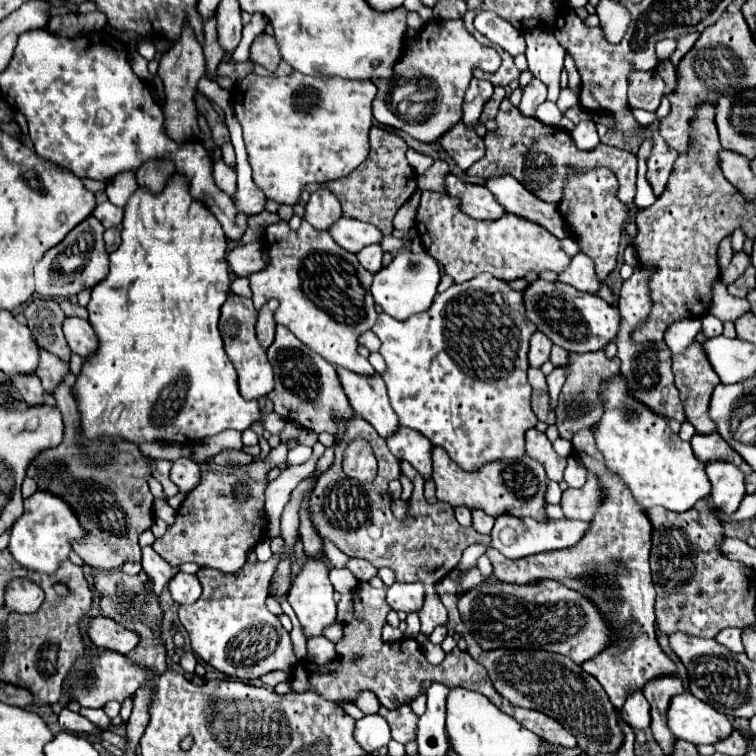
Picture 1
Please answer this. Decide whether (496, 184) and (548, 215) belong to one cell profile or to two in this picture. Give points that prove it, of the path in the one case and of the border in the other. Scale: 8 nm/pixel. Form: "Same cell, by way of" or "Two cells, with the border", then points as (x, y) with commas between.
Same cell, by way of (546, 211)

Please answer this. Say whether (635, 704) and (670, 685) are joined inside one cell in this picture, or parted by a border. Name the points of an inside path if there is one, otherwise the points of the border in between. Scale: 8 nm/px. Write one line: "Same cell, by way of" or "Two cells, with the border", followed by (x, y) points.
Two cells, with the border (642, 690), (643, 694), (645, 695), (645, 698), (649, 701), (649, 704), (651, 705), (650, 727)

